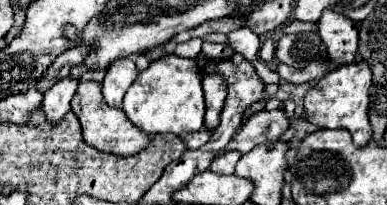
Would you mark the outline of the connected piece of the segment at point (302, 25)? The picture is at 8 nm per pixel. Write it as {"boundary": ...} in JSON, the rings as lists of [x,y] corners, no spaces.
{"boundary":[[[292,21],[292,23],[288,23],[286,27],[284,27],[284,31],[286,34],[296,34],[296,33],[303,33],[308,31],[316,31],[317,24],[310,23],[310,22],[301,22],[301,21]]]}

